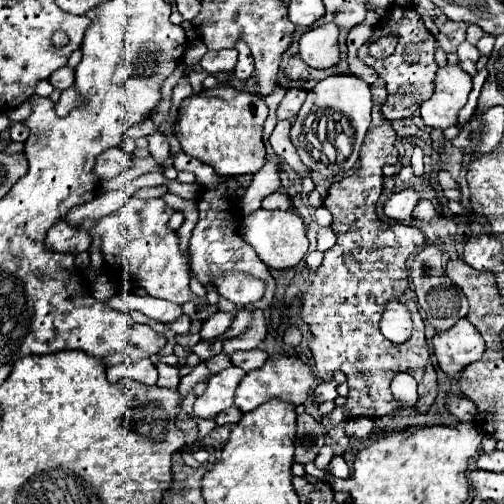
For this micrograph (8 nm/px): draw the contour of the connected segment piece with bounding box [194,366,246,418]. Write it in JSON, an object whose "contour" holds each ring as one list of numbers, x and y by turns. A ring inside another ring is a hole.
{"contour":[[230,366,214,374,208,382,208,388,194,402,194,414,198,418,216,418,220,412,228,410,234,404,234,390,246,372,238,366]]}

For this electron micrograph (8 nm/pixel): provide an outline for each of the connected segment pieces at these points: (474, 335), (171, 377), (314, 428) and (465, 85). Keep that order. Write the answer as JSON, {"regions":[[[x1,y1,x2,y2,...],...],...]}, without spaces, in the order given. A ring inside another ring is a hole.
{"regions":[[[466,318,458,320,444,332,436,332,432,348,438,358,438,366,450,378,458,378,468,364,476,362,484,354,482,336]],[[158,362,156,364,156,370,158,370,158,386,162,386,162,388,176,388,178,386,178,382,180,382,180,374,178,374,178,370,176,368,172,368,172,366,166,366,166,364,162,364,162,362]],[[300,414,296,420,294,460,300,464,314,462,324,444,326,444,326,428,310,414]],[[460,66,438,68,434,76,434,94,422,102,420,116,430,128,448,128,458,124,458,110,466,104,472,90,472,76]]]}

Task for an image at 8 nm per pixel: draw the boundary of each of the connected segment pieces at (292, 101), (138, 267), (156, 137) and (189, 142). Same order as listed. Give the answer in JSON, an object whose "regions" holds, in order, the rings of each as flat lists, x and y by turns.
{"regions":[[[292,88,286,92,280,108,278,108,278,120,290,120,290,118,296,118,298,110,302,108,306,100,306,92,300,90,300,88]],[[130,198,114,214,100,218,94,224,94,230,90,230,90,236,102,238,104,270,110,278,130,278,136,286,142,286,150,296,174,302,178,306,194,300,196,312,200,312,206,306,206,298,198,298,190,290,190,262,180,250,178,234,168,230,168,218,172,214,174,210,162,198]],[[154,132,148,136,148,150,150,150,150,156,156,160,158,166,162,166,162,162,166,162,170,150,168,150,168,142,166,142,166,136,160,134,160,132]],[[228,84,188,96,182,100,176,118,176,138,188,156,214,168,218,176,256,174,266,160,266,146,262,142,262,126,268,108,264,100,250,92,240,92]]]}

